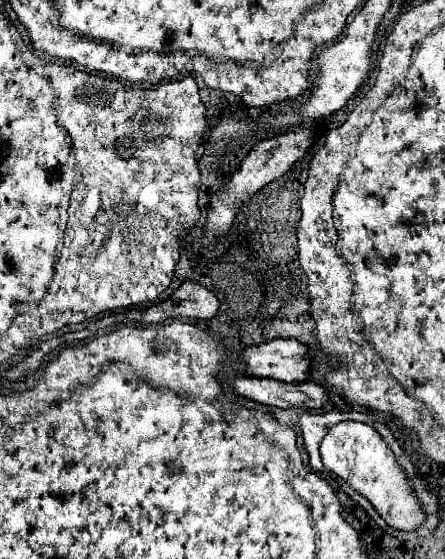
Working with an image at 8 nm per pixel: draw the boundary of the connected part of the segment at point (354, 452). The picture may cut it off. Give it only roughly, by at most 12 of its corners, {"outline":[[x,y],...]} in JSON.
{"outline":[[341,421],[321,461],[389,527],[427,521],[395,453],[371,425]]}

